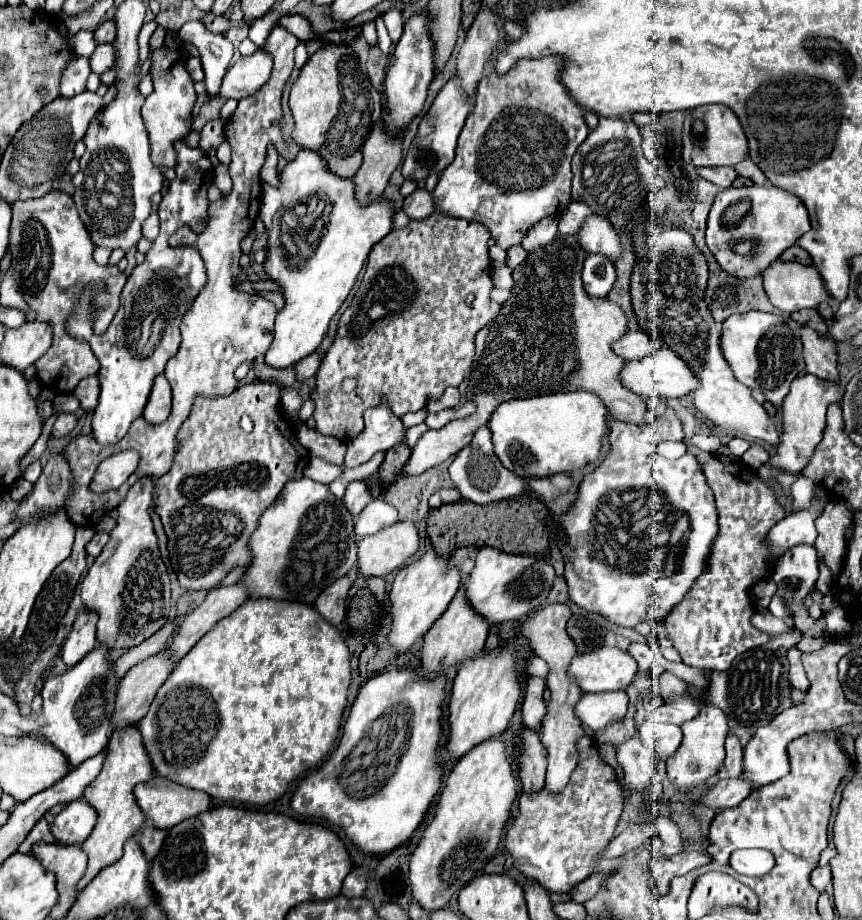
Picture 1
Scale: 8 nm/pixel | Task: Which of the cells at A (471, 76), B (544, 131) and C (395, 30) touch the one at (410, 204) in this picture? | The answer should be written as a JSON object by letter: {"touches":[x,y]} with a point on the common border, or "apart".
{"A":"apart","B":{"touches":[434,201]},"C":"apart"}

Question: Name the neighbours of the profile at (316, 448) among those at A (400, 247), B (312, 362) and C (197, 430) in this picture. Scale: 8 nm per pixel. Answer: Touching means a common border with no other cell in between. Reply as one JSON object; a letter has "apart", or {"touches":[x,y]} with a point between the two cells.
{"A":{"touches":[330,436]},"B":"apart","C":{"touches":[300,443]}}

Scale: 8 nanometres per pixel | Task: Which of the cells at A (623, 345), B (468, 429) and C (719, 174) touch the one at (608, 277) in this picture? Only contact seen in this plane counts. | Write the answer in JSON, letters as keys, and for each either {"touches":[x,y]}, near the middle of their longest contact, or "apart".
{"A":"apart","B":{"touches":[583,286]},"C":"apart"}

